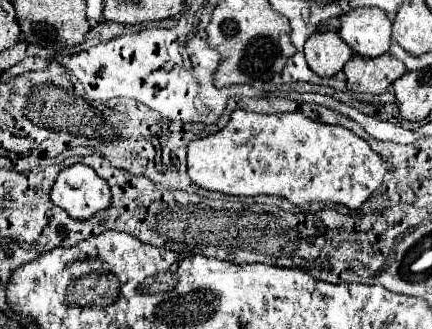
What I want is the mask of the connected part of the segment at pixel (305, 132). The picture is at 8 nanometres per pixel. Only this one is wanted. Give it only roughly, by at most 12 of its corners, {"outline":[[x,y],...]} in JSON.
{"outline":[[238,109],[188,145],[226,195],[360,209],[388,167],[304,113]]}

